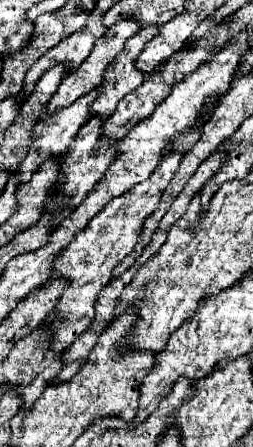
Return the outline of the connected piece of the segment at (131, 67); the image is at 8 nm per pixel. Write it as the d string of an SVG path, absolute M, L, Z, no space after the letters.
M147 25L147 29L141 29L125 43L125 49L107 67L103 93L91 105L93 115L109 117L115 111L117 103L143 83L143 73L137 69L135 59L143 51L143 45L155 37L155 33L159 33L159 25Z

